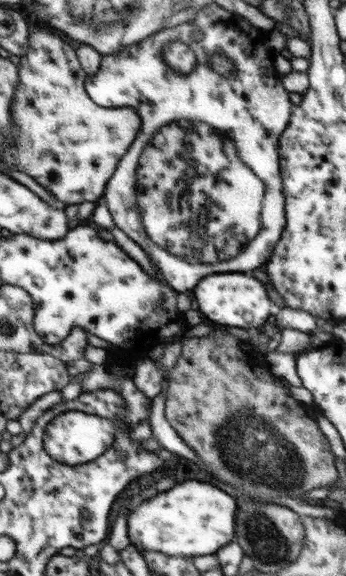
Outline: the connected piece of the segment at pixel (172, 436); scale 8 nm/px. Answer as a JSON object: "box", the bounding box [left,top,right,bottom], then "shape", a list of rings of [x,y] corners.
{"box":[149,393,200,464],"shape":[[[160,393],[153,398],[150,406],[149,420],[152,428],[152,437],[156,438],[164,449],[200,464],[198,454],[196,454],[194,450],[190,450],[190,446],[180,438],[180,435],[172,429],[172,426],[166,421],[166,399],[167,396]]]}

